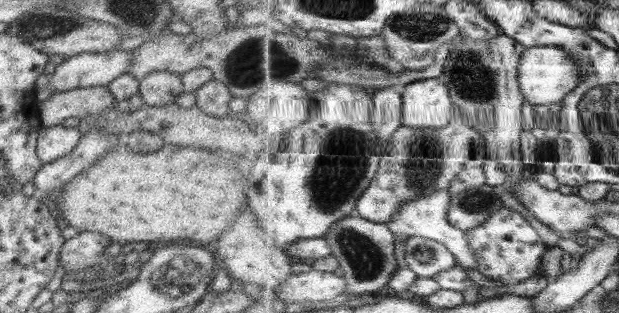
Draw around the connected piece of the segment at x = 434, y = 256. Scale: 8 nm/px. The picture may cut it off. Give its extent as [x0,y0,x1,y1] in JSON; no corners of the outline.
[405,236,459,277]

